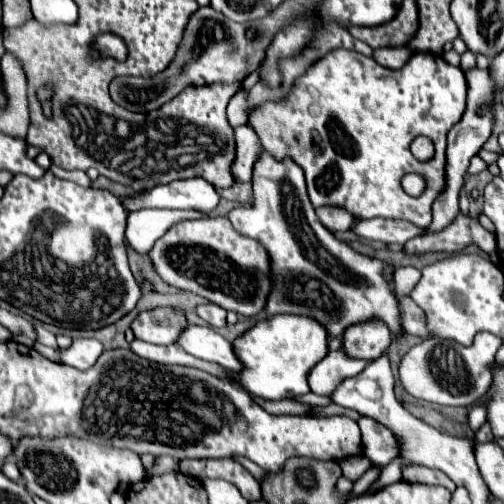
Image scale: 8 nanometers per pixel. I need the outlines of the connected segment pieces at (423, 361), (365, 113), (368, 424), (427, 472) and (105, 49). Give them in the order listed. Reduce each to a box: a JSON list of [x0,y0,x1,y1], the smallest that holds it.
[[398,332,502,408],[250,50,466,226],[358,418,400,466],[402,466,454,492],[96,34,126,60]]

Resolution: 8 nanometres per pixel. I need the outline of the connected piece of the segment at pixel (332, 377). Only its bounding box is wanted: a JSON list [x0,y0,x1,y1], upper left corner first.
[308,350,366,396]

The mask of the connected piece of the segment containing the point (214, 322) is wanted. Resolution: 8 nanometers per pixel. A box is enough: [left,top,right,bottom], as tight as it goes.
[197,303,226,328]

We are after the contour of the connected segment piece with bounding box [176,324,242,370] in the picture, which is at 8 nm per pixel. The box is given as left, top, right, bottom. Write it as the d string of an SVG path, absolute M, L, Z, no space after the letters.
M188 324L180 332L180 338L176 340L176 344L182 346L192 356L220 364L228 370L242 368L242 364L238 362L238 358L232 352L232 344L226 338L222 338L218 332L214 332L214 328L210 328L210 326Z

